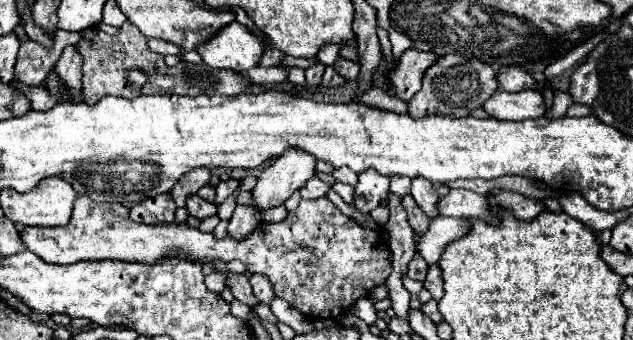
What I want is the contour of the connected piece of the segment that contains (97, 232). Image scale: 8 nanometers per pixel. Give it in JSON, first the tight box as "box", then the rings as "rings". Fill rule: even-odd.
{"box":[22,196,392,320],"rings":[[[78,196],[76,206],[72,210],[72,218],[68,226],[56,228],[56,230],[44,230],[44,228],[26,228],[22,234],[24,244],[30,252],[40,256],[42,260],[50,264],[74,264],[82,260],[124,260],[124,262],[140,262],[140,264],[152,264],[162,258],[172,256],[186,256],[190,260],[240,260],[250,272],[266,274],[268,280],[274,284],[274,294],[282,300],[286,300],[290,306],[300,310],[310,320],[318,318],[338,318],[340,314],[348,312],[352,304],[372,292],[372,288],[386,282],[386,278],[392,274],[392,252],[388,248],[388,242],[384,240],[384,234],[380,230],[364,228],[356,220],[344,216],[328,198],[316,198],[316,200],[300,200],[300,206],[282,222],[268,224],[262,222],[252,234],[248,234],[242,240],[234,240],[230,236],[216,238],[214,232],[200,232],[198,228],[188,226],[186,222],[158,222],[158,224],[134,224],[128,216],[128,208],[122,204],[98,204],[90,200],[88,196]]]}

